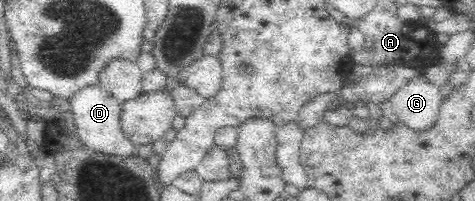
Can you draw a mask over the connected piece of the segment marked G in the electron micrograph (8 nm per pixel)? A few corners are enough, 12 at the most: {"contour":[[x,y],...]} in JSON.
{"contour":[[420,74],[389,101],[399,122],[427,132],[439,120],[437,86]]}

